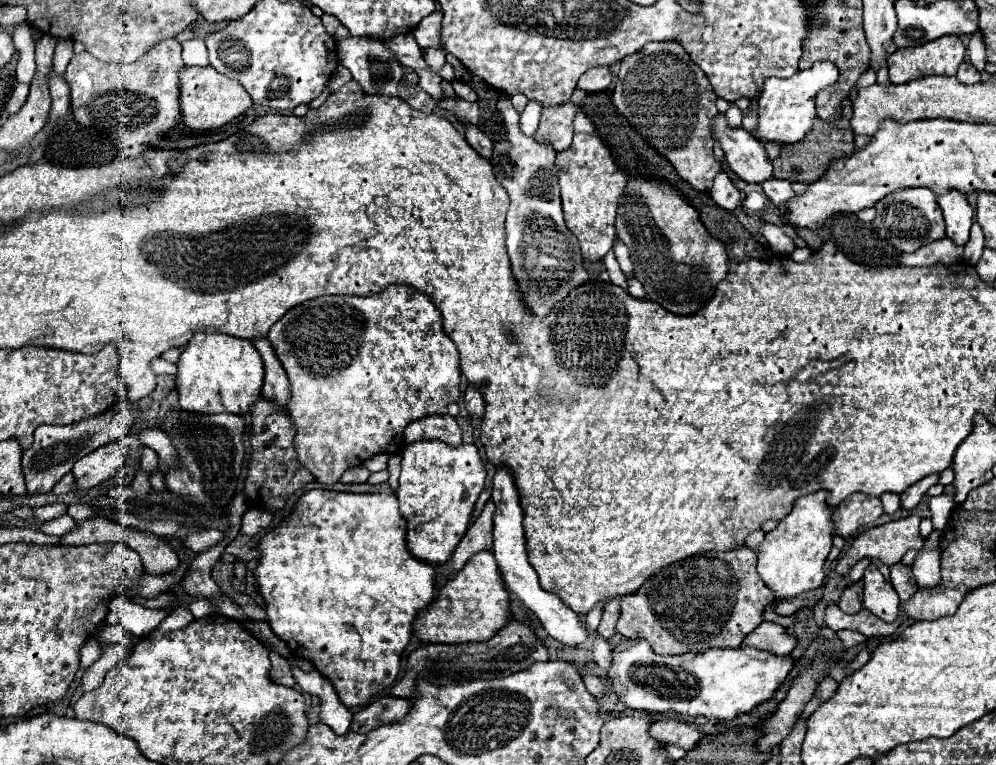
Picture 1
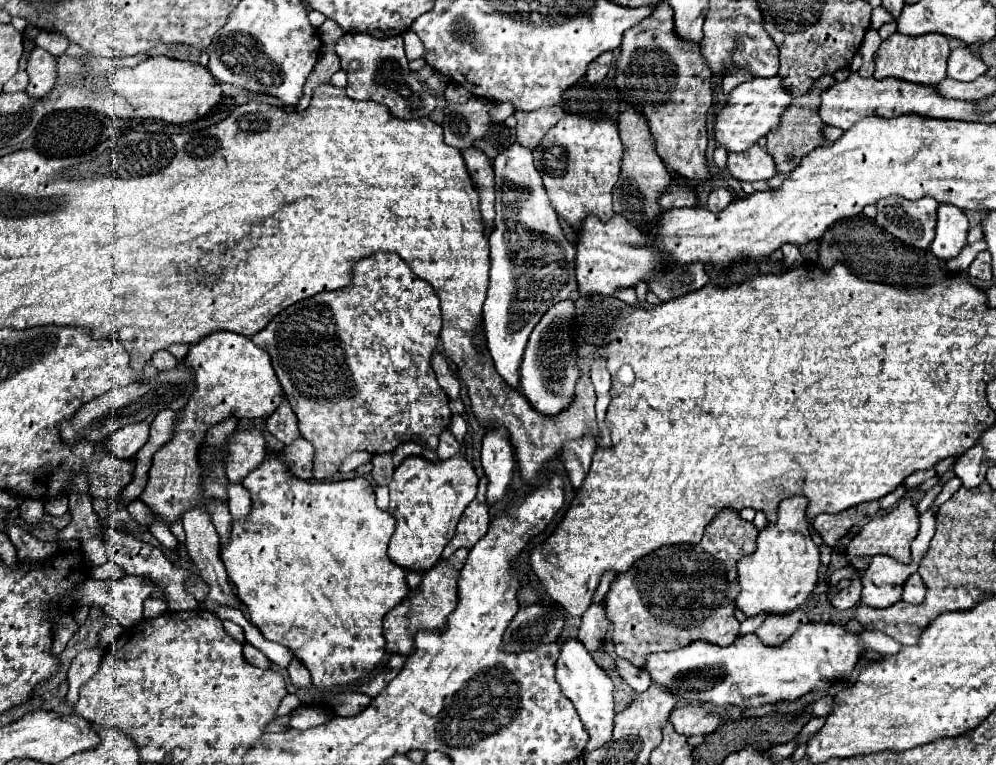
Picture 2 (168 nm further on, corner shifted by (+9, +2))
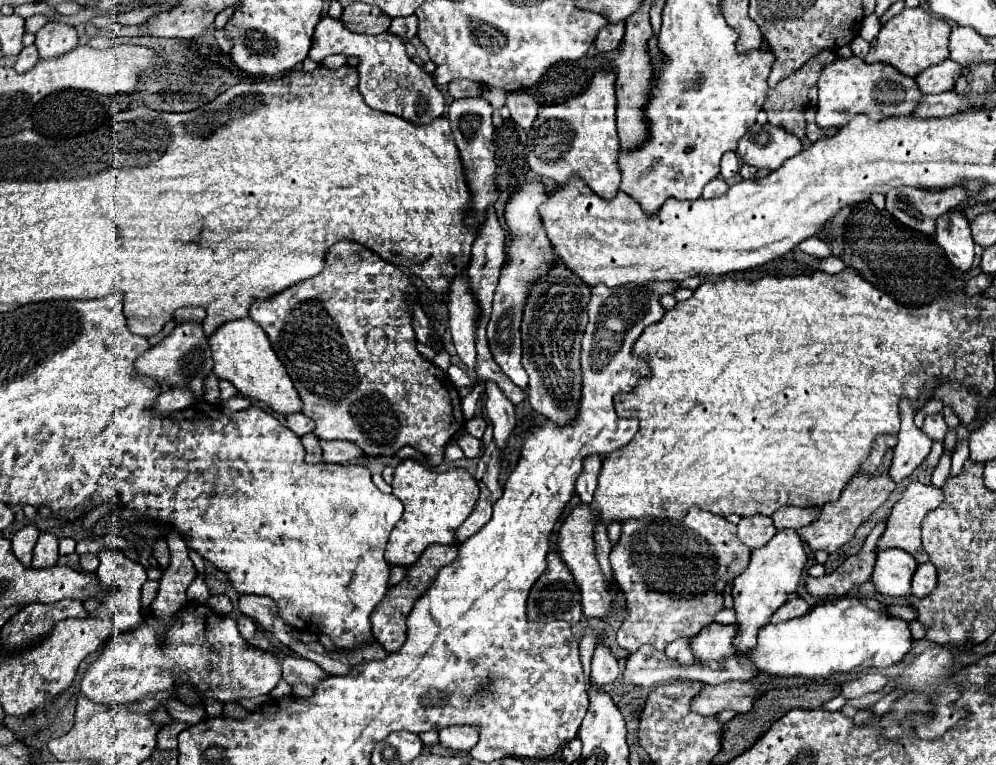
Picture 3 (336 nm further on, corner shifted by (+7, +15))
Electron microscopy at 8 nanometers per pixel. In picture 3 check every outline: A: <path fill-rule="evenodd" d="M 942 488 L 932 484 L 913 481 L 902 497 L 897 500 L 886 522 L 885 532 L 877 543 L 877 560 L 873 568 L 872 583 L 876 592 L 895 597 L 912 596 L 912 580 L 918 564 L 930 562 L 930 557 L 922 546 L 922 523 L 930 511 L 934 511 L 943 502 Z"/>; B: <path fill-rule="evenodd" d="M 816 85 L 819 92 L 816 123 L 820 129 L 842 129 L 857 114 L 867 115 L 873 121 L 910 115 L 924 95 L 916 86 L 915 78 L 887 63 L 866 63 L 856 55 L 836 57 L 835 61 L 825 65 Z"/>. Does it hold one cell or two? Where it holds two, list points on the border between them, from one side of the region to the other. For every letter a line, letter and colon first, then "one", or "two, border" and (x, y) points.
A: two, border (878, 550), (889, 547), (901, 548), (908, 552), (918, 563)
B: one

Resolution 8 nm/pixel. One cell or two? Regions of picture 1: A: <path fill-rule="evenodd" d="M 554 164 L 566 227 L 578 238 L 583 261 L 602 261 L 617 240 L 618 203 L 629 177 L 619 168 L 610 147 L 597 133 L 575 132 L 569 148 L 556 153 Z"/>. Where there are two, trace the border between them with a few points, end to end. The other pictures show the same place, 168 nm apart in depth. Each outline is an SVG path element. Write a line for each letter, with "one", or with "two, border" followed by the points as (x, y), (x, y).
A: one

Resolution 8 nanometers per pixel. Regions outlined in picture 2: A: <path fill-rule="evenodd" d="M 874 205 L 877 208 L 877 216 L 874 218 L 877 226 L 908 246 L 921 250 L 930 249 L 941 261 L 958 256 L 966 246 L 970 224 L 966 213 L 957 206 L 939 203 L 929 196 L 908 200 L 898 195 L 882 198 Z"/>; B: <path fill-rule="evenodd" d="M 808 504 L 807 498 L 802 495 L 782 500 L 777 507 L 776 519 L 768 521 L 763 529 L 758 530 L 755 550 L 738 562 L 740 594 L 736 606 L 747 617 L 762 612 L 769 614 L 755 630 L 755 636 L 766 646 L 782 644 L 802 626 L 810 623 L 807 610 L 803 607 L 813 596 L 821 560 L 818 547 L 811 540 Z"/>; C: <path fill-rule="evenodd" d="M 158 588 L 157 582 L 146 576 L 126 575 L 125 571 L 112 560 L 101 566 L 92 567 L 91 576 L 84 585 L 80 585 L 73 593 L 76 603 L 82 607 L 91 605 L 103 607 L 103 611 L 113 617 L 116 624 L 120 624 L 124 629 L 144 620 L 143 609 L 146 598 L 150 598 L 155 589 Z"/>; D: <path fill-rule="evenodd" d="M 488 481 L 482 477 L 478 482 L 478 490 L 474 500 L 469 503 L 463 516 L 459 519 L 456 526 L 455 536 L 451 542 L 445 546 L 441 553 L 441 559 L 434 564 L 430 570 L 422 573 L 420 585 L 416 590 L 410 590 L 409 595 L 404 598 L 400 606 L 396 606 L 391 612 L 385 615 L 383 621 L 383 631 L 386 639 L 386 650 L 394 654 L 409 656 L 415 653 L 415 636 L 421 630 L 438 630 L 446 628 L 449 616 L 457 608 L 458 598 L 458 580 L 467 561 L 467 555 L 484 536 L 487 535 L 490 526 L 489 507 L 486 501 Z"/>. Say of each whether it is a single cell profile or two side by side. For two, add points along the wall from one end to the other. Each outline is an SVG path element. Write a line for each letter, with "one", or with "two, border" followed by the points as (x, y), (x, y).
A: two, border (939, 203), (936, 209), (935, 233), (929, 244), (930, 248)
B: two, border (802, 607), (800, 606), (785, 613), (769, 614)
C: two, border (125, 575), (118, 579), (95, 579), (90, 577)
D: two, border (469, 551), (462, 546), (449, 557), (441, 559)

